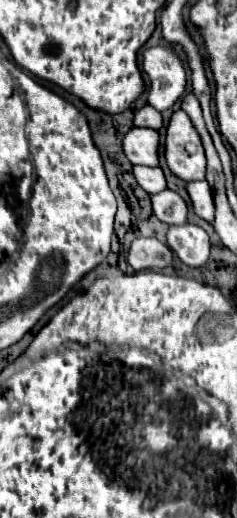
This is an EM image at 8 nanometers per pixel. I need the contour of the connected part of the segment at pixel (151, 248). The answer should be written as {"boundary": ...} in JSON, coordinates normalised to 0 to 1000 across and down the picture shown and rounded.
{"boundary":[[[574,459],[540,486],[540,510],[565,521],[700,517],[726,506],[726,483],[658,459]]]}

